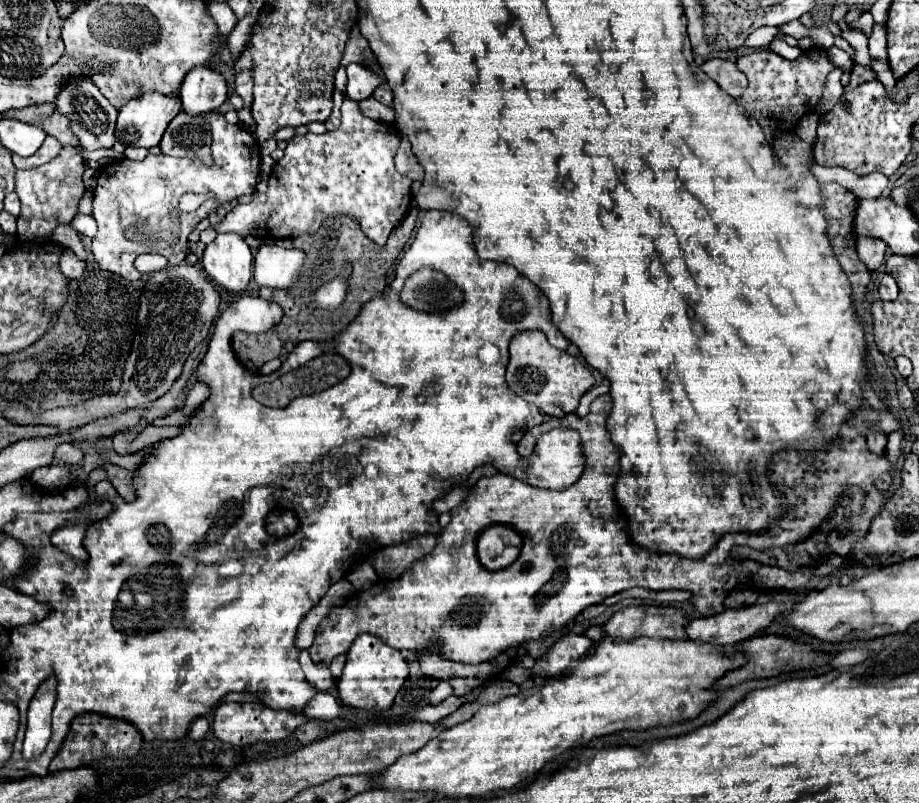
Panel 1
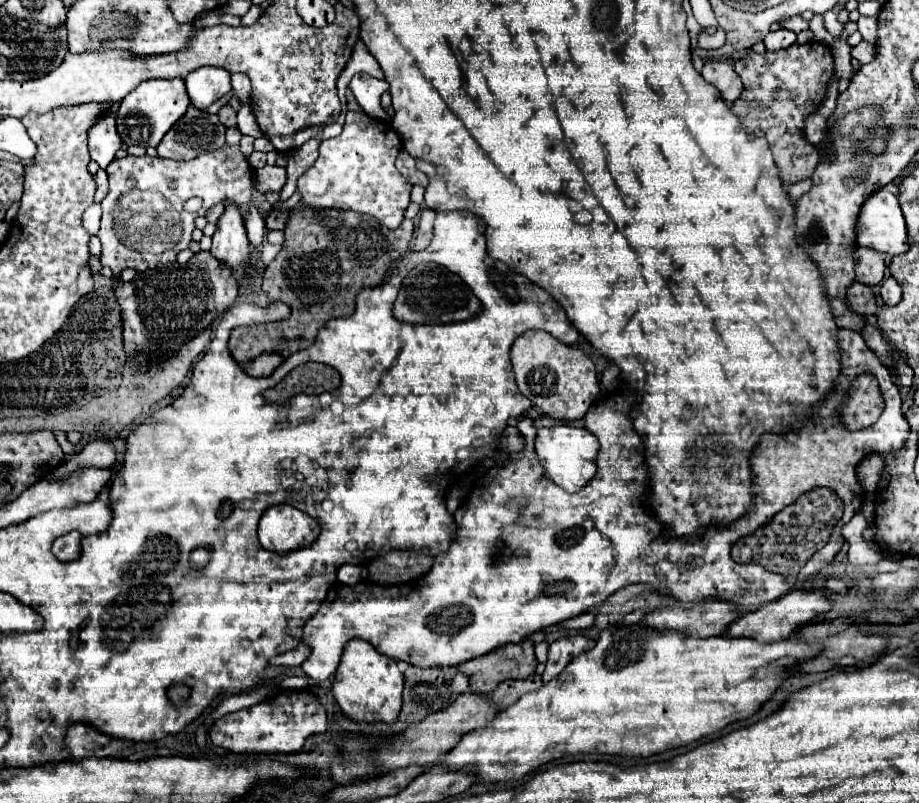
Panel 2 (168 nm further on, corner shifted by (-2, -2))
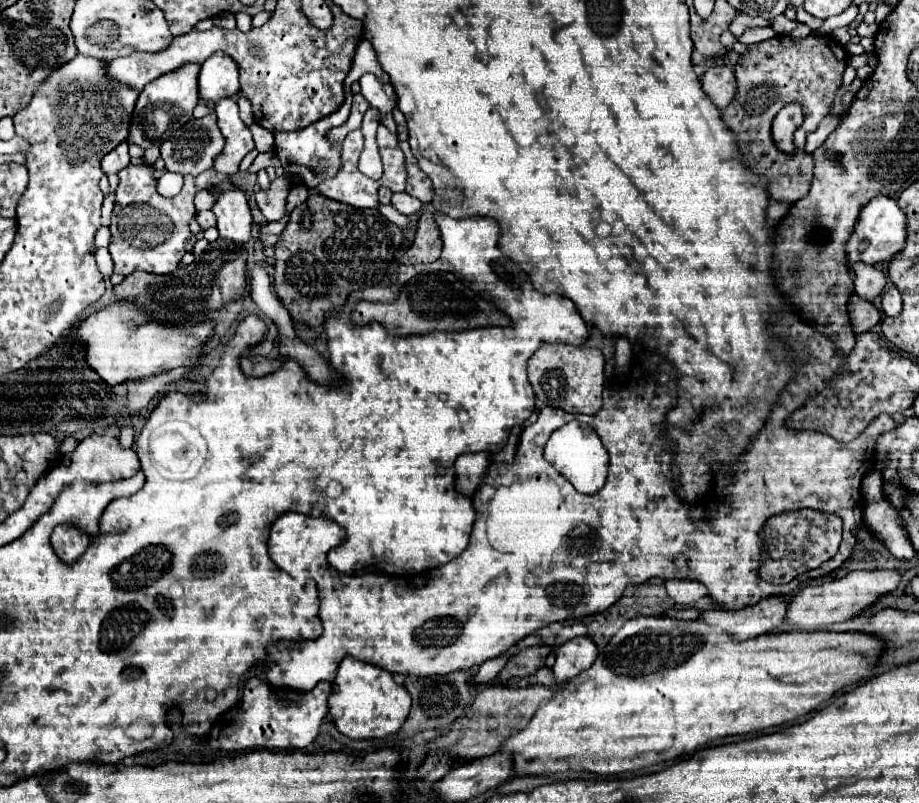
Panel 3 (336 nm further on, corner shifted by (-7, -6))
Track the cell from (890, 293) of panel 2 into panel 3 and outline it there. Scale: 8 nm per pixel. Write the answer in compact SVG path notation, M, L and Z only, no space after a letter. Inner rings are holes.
M890 288L882 296L882 310L886 316L898 316L902 310L902 296L898 288Z

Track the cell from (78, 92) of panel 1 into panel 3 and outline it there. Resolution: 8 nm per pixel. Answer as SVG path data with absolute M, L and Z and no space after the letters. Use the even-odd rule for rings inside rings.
M122 142L120 146L116 146L110 154L106 154L102 158L102 170L104 174L118 174L118 170L122 170L124 166L130 164L130 156L128 156L128 142Z

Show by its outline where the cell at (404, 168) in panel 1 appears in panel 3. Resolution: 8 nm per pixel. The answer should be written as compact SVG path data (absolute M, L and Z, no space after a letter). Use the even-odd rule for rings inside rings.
M400 142L400 148L406 156L406 170L408 170L408 180L406 180L406 192L410 196L416 196L422 202L430 202L434 198L434 188L428 176L424 176L424 172L418 168L414 154L410 152L408 142Z

